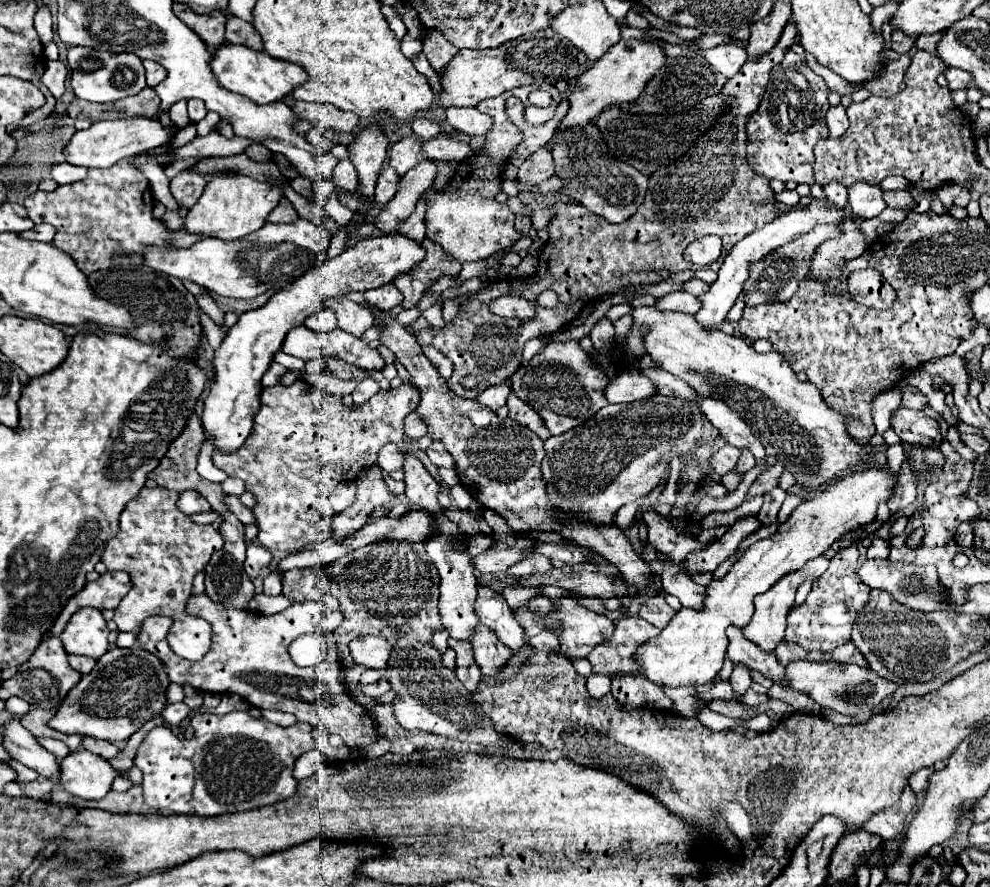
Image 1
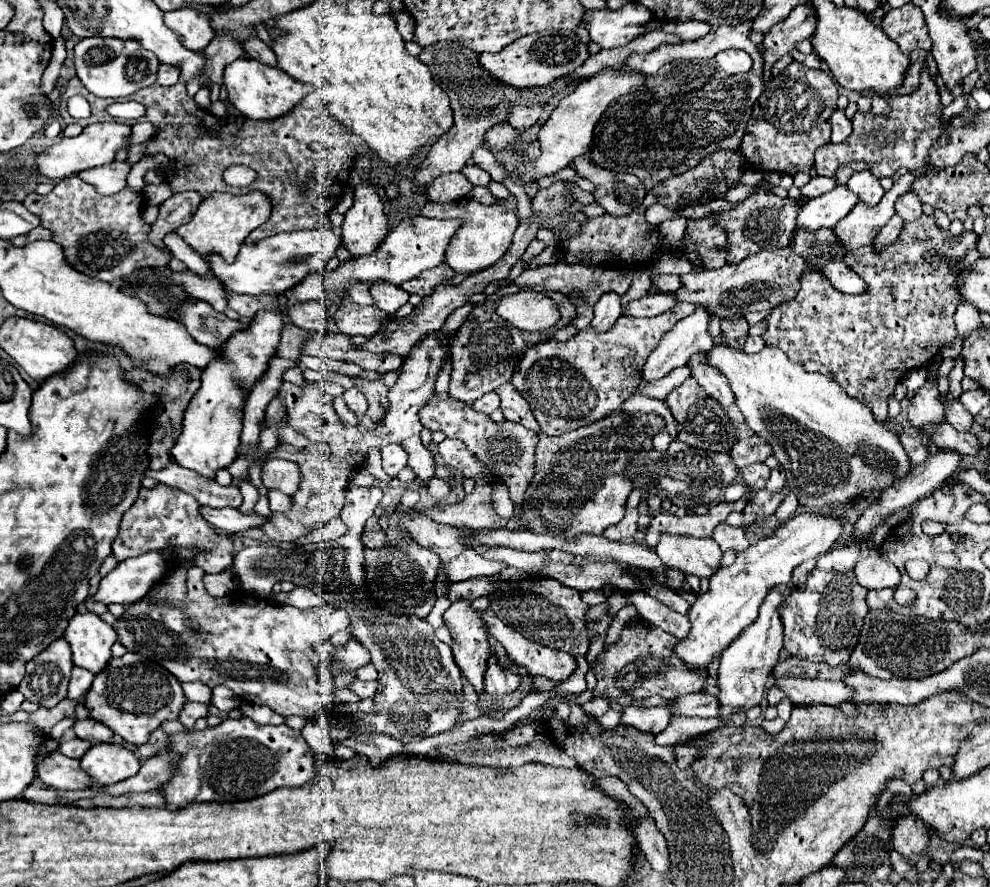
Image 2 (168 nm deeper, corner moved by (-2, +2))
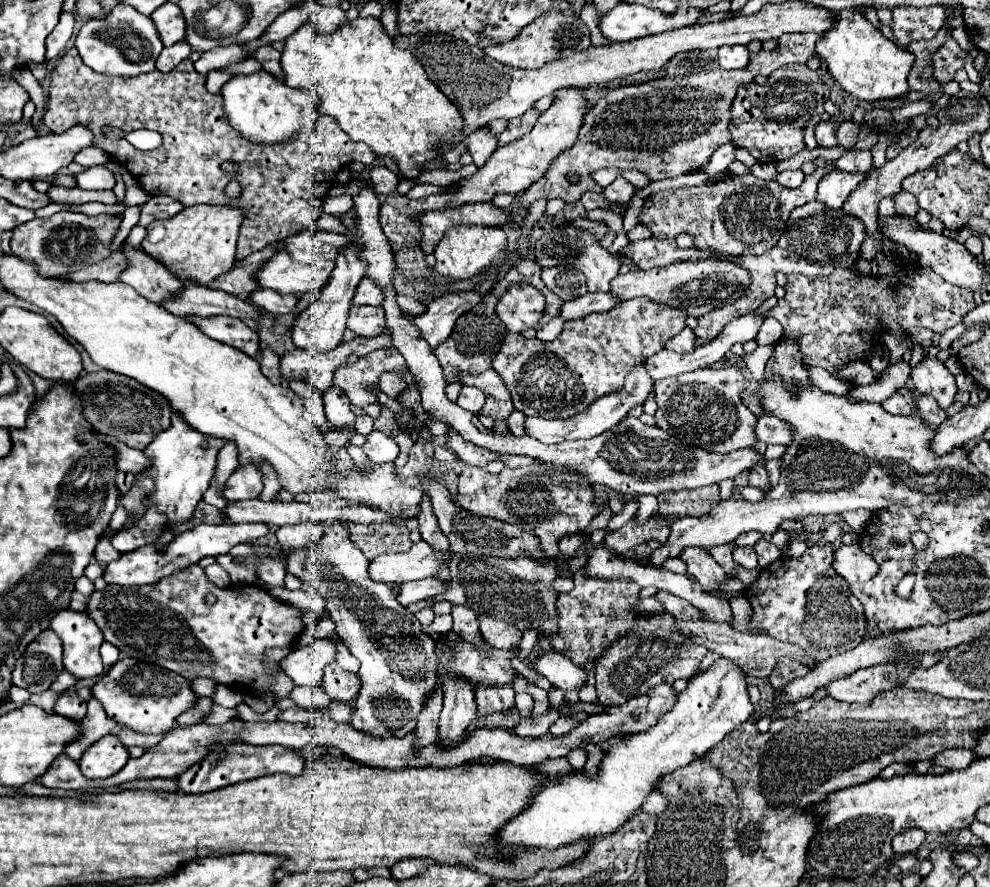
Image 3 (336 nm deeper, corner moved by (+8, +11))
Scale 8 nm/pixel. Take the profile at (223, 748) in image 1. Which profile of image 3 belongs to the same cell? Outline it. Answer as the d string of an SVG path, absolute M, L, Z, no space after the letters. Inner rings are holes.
M235 742L231 746L223 746L221 751L218 751L216 754L216 756L210 756L204 759L203 762L191 766L189 770L185 770L177 778L181 792L187 792L187 794L211 792L211 790L219 790L219 788L235 784L235 782L245 782L245 780L251 780L251 778L277 774L277 772L285 772L285 774L297 776L305 768L305 760L301 758L299 750L283 748L283 746L247 746L247 744ZM226 752L227 756L225 756ZM220 760L221 762L219 762ZM218 762L219 764L216 764Z

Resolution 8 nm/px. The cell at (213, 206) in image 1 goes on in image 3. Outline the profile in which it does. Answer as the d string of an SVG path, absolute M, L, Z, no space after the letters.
M191 206L167 220L155 220L147 226L141 248L161 262L183 284L207 286L235 264L235 244L243 212L229 206Z

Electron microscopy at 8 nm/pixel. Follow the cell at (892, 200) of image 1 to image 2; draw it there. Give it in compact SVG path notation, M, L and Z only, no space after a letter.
M907 191L903 197L897 201L897 215L901 215L905 221L915 221L923 211L921 211L921 201L915 197L913 191Z

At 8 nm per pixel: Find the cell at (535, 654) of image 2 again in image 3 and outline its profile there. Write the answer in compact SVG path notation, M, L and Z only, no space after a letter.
M543 652L535 658L533 668L545 676L555 688L561 690L581 690L587 682L587 672L577 668L561 652Z

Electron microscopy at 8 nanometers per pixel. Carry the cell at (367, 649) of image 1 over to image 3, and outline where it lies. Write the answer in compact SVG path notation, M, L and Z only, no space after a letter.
M321 638L305 648L293 650L279 662L279 666L297 686L321 686L323 668L325 664L333 662L335 652L337 642Z

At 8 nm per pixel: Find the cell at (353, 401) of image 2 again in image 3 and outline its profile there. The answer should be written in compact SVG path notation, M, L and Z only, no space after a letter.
M329 388L323 392L323 404L325 404L325 414L327 420L335 426L353 426L355 424L355 414L351 412L351 402L349 398L339 390L339 388Z

